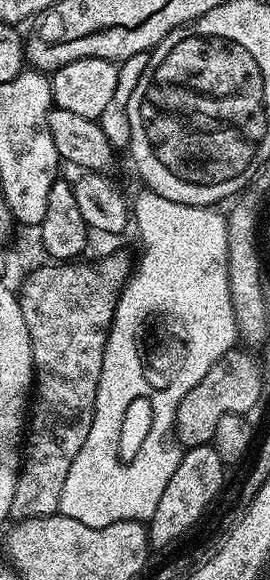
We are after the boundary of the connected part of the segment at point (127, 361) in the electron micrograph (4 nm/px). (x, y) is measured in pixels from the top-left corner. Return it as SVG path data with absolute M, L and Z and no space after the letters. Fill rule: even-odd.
M151 191L143 192L137 195L136 201L134 197L130 209L134 214L134 229L136 225L144 250L116 300L116 310L102 355L102 375L98 379L90 435L86 435L86 443L82 443L82 451L74 455L70 475L66 475L66 483L62 483L59 516L78 519L78 523L86 523L86 527L110 527L110 523L119 521L151 521L154 510L158 508L158 499L162 499L162 491L166 491L166 483L170 483L170 475L174 475L182 456L181 450L174 444L178 407L184 396L200 382L202 375L206 375L206 371L210 371L210 367L214 367L214 363L218 363L218 359L231 351L238 341L230 283L227 282L225 214L216 213L220 211L212 207L183 205L162 199L162 195ZM176 293L184 294L182 312L190 342L186 346L190 363L182 375L170 375L167 391L153 391L146 376L150 365L142 361L146 355L143 339L152 341L160 333L158 315L162 315L162 308L169 302L168 297Z

